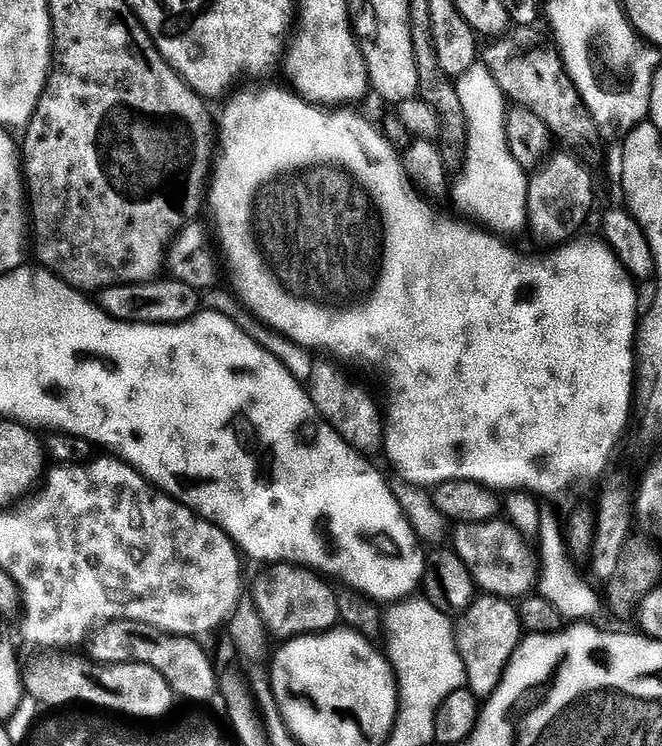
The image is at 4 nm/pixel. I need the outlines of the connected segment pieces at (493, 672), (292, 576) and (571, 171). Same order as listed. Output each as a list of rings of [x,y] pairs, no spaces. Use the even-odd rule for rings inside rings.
[[[477,595],[470,610],[458,617],[454,627],[458,654],[464,663],[462,676],[468,679],[465,680],[467,688],[481,698],[492,696],[494,690],[498,690],[510,658],[522,639],[517,605],[511,600],[503,600],[501,596]]]
[[[269,564],[263,570],[265,572],[257,578],[256,585],[252,588],[250,599],[255,604],[269,637],[277,636],[277,641],[280,642],[296,640],[299,636],[317,636],[320,632],[330,632],[340,624],[337,589],[332,589],[333,585],[320,573],[313,572],[311,568],[303,568],[300,564]]]
[[[560,150],[551,155],[547,162],[535,172],[531,173],[528,182],[528,223],[527,235],[532,235],[532,240],[540,250],[555,250],[577,239],[581,235],[580,227],[588,220],[592,212],[592,178],[584,168],[585,165],[571,151]]]

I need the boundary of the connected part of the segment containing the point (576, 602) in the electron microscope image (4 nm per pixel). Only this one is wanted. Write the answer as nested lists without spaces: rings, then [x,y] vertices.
[[[544,502],[540,505],[540,528],[537,535],[538,544],[538,594],[548,600],[560,616],[568,622],[586,622],[592,619],[602,606],[602,598],[584,582],[582,582],[574,563],[575,559],[568,550],[566,534],[562,520],[559,520],[553,503]]]

